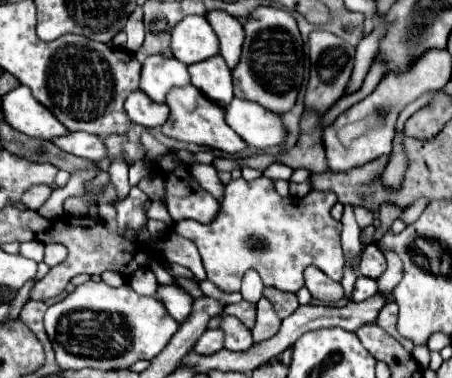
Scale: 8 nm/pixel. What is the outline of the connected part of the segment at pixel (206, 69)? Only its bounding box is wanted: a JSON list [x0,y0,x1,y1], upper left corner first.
[188,55,232,107]

